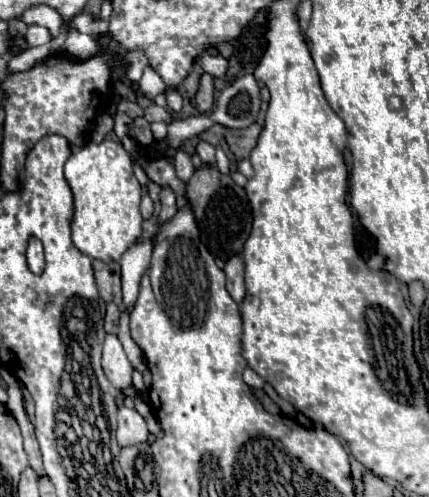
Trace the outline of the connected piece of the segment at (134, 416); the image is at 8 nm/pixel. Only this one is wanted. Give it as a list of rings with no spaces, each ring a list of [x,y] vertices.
[[[119,407],[117,423],[119,423],[119,427],[117,427],[117,441],[119,441],[121,447],[137,445],[137,443],[147,441],[147,437],[149,437],[147,423],[135,409]]]

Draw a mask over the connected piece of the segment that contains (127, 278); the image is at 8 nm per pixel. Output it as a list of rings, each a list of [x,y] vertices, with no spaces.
[[[153,239],[145,243],[137,243],[121,257],[121,279],[123,279],[123,305],[127,309],[133,307],[139,295],[139,283],[153,253]]]

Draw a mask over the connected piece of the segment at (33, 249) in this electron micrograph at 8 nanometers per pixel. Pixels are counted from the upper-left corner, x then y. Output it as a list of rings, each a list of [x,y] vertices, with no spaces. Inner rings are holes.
[[[32,237],[26,250],[27,265],[35,275],[41,275],[45,269],[45,259],[43,259],[43,245],[41,241]]]

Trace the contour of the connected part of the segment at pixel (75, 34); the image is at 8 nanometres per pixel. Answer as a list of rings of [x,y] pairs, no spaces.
[[[67,29],[63,50],[68,57],[84,61],[98,53],[97,39],[93,35],[83,35],[77,29]]]

